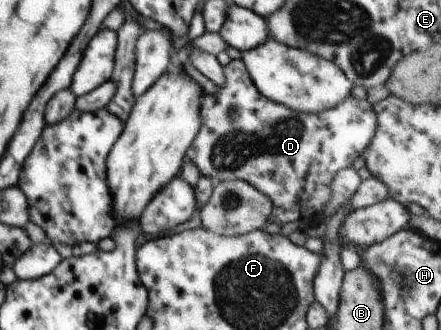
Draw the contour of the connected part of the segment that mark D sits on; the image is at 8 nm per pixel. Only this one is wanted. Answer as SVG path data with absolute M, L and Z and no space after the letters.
M232 59L223 71L223 85L214 94L203 94L201 98L200 128L187 150L187 157L198 167L201 175L215 183L244 181L265 194L273 204L270 222L280 226L294 220L302 220L304 227L318 224L323 219L322 209L331 197L333 176L340 169L352 166L375 135L377 116L373 105L366 99L350 96L328 110L317 113L295 111L266 98L256 88L242 59Z

